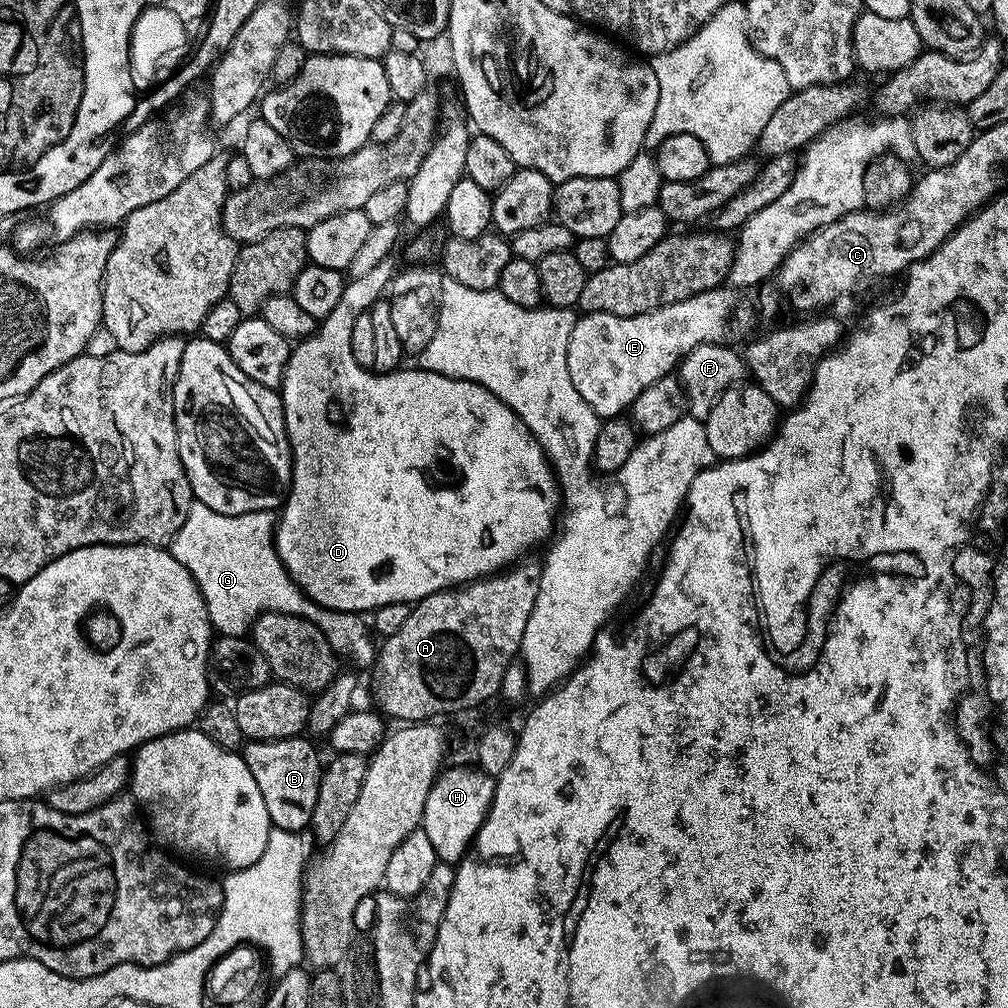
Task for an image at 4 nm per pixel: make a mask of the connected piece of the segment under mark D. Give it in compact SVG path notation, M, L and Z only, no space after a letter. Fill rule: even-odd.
M389 258L378 262L374 270L361 276L353 276L345 283L342 298L338 298L336 311L319 321L318 334L304 338L295 345L294 350L289 351L288 370L278 389L280 400L284 404L288 445L292 451L292 487L289 488L282 505L282 511L279 513L281 516L276 520L276 553L292 581L304 594L318 606L329 608L332 612L371 614L377 608L390 606L394 602L411 606L433 592L442 592L445 588L458 588L462 584L499 573L513 562L519 561L525 554L531 553L528 551L539 540L547 541L553 535L554 525L562 508L562 492L558 487L558 477L549 457L548 460L544 457L545 449L534 438L532 431L520 421L518 414L506 408L501 400L487 392L483 386L458 382L449 376L433 376L419 366L401 367L398 374L370 374L369 369L360 368L358 362L352 360L346 316L344 320L342 313L369 311L372 305L383 297L398 272L398 265L396 266L394 261L395 259Z

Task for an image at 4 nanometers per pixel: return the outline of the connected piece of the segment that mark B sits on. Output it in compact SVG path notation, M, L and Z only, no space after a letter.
M303 735L292 736L289 740L254 740L245 743L242 755L246 766L250 766L250 774L254 774L254 782L258 782L258 790L262 790L262 798L266 801L266 814L270 814L273 828L303 833L312 823L314 802L318 802L318 782L322 771L322 760L316 757L316 748L311 739L304 740Z

